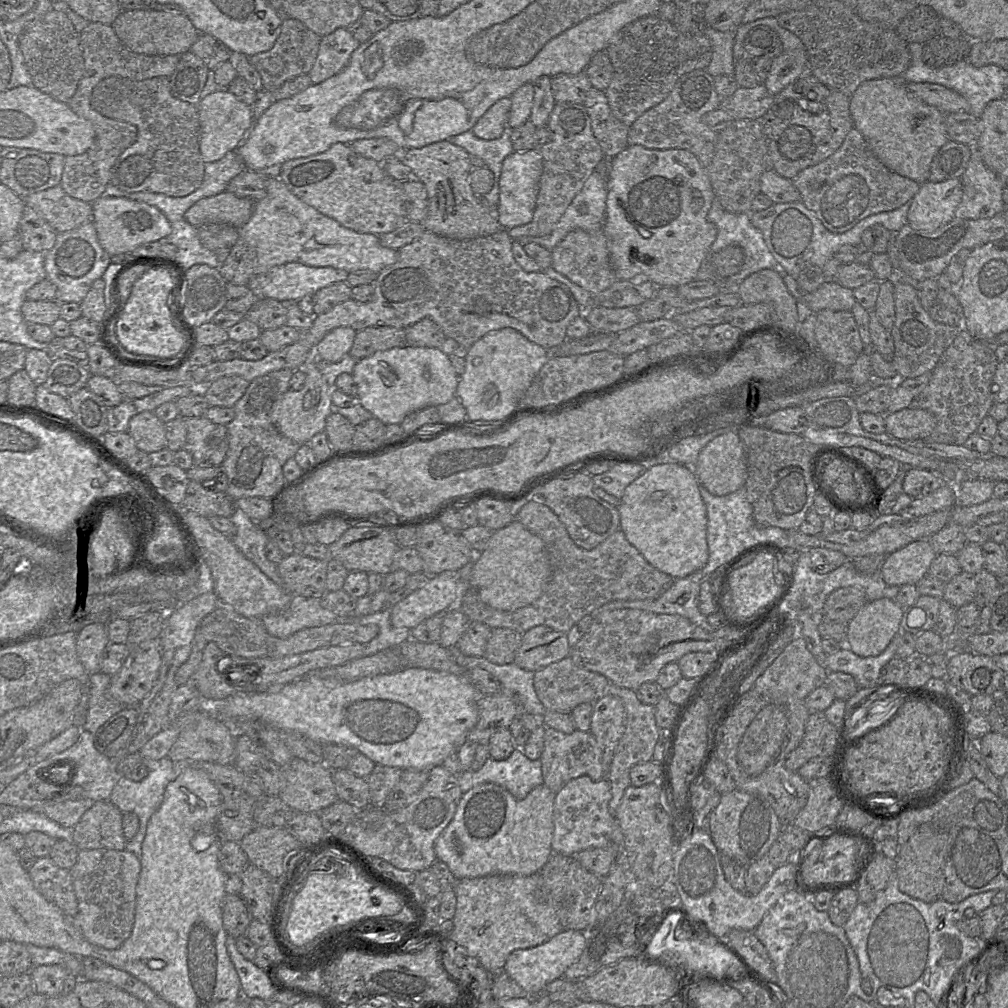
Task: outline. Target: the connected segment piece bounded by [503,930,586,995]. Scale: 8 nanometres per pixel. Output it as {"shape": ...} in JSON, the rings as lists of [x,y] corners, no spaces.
{"shape":[[[564,930],[535,947],[514,950],[507,958],[503,972],[518,983],[528,995],[537,995],[549,983],[562,978],[586,947],[585,932]]]}

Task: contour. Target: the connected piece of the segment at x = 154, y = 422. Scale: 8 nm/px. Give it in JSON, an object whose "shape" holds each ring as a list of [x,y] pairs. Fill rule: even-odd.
{"shape":[[[151,411],[137,413],[130,419],[127,432],[135,441],[136,448],[148,454],[167,447],[165,423],[159,420]]]}

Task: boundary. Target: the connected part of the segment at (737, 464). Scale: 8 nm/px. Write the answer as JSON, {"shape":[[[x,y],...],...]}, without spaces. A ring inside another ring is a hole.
{"shape":[[[730,431],[710,441],[692,469],[699,484],[714,496],[726,496],[741,489],[747,479],[747,465],[738,434]]]}

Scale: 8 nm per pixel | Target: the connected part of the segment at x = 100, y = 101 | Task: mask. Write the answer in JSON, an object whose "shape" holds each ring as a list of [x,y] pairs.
{"shape":[[[90,22],[80,32],[80,46],[84,59],[84,74],[68,105],[78,116],[90,121],[95,130],[93,145],[84,153],[67,156],[61,177],[60,186],[73,198],[92,203],[101,197],[110,181],[110,173],[119,156],[137,139],[137,127],[131,123],[110,118],[110,113],[117,113],[120,109],[121,85],[128,85],[126,81],[142,81],[153,77],[170,77],[175,71],[180,55],[145,55],[129,50],[118,38],[111,25],[100,22]]]}

